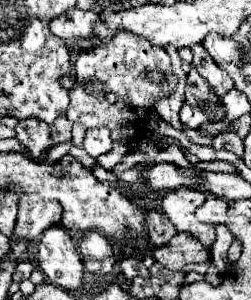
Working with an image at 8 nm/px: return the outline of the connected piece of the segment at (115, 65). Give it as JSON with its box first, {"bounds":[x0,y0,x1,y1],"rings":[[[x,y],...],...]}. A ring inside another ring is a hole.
{"bounds":[66,30,178,140],"rings":[[[118,30],[110,46],[98,46],[94,50],[82,52],[76,60],[74,76],[76,86],[70,90],[70,106],[66,116],[72,122],[82,122],[86,128],[108,126],[112,132],[112,140],[144,140],[148,132],[144,120],[154,114],[154,100],[172,94],[178,84],[164,48],[150,46],[146,38],[134,38],[134,34],[126,34],[126,30]],[[146,70],[164,72],[166,82],[148,82]]]}

